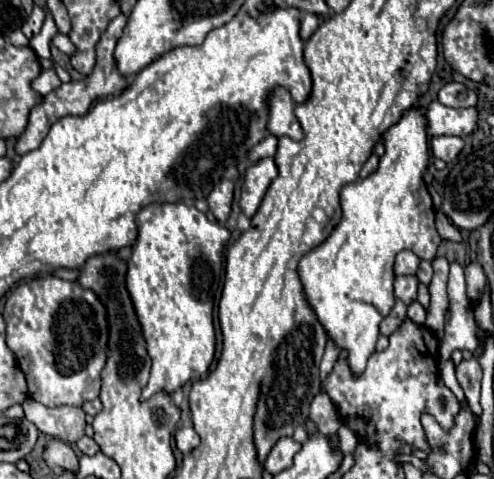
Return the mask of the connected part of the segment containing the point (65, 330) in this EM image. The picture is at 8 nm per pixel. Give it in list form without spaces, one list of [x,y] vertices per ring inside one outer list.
[[[38,276],[16,286],[4,306],[6,342],[14,352],[18,368],[28,382],[28,396],[44,406],[80,406],[86,400],[94,400],[100,394],[100,372],[106,364],[108,352],[108,322],[106,308],[92,290],[80,288],[76,282],[60,278]]]

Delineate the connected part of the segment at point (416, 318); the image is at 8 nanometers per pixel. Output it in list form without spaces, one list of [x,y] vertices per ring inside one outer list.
[[[412,302],[412,304],[408,306],[408,320],[416,322],[418,326],[422,326],[424,320],[426,320],[426,310],[424,310],[418,302]]]

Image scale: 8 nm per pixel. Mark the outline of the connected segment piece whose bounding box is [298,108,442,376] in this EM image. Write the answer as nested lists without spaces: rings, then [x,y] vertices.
[[[410,108],[402,120],[384,132],[382,138],[386,146],[386,154],[380,158],[380,168],[370,174],[366,180],[358,180],[342,188],[340,192],[340,208],[342,218],[332,234],[314,250],[302,256],[298,262],[298,276],[302,282],[304,298],[312,312],[316,314],[318,322],[326,330],[328,340],[332,340],[340,350],[348,352],[348,368],[352,376],[360,376],[368,358],[374,352],[378,340],[378,326],[390,314],[396,296],[394,296],[394,256],[400,250],[412,250],[422,260],[434,260],[442,238],[434,228],[434,206],[432,198],[426,190],[422,174],[428,166],[430,152],[428,152],[428,134],[426,134],[426,118],[424,110]]]

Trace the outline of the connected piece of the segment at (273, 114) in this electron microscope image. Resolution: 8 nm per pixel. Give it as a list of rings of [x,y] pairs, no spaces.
[[[278,86],[268,96],[268,130],[274,136],[288,136],[292,140],[302,140],[304,132],[294,116],[294,102],[286,88]]]

